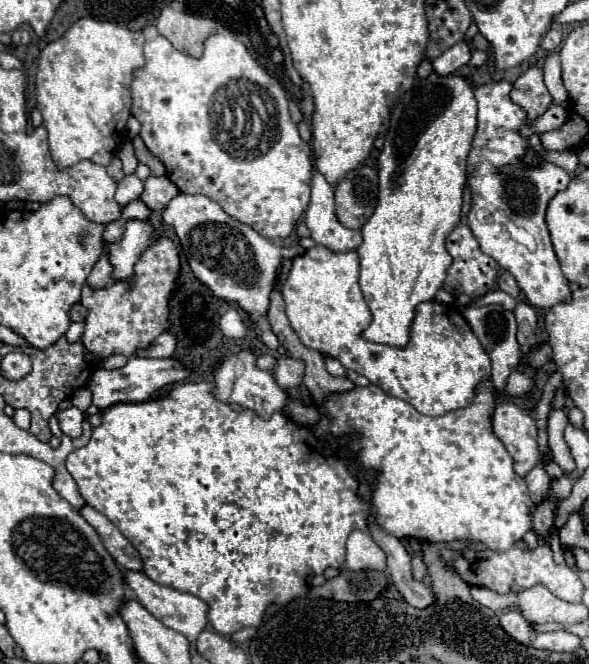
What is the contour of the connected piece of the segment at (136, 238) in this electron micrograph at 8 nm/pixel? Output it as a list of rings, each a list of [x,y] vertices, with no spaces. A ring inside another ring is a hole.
[[[128,221],[124,237],[108,247],[110,263],[114,267],[114,279],[132,279],[134,263],[140,253],[150,245],[152,225],[148,221]]]

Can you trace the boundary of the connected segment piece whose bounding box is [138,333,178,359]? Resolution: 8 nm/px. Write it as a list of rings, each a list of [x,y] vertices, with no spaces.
[[[162,333],[154,343],[152,343],[152,347],[148,347],[148,349],[144,349],[144,351],[138,351],[138,355],[142,357],[170,357],[170,355],[174,355],[174,351],[176,351],[176,345],[178,345],[178,337],[174,335],[174,333]]]

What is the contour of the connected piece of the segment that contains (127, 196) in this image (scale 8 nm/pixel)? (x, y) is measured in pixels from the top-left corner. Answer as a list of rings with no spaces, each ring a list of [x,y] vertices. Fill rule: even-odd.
[[[126,175],[118,181],[118,191],[116,191],[116,201],[120,205],[126,205],[132,199],[138,199],[140,193],[144,191],[144,183],[136,175]]]

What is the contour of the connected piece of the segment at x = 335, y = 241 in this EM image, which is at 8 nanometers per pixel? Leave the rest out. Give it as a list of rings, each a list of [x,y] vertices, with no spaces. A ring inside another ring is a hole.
[[[314,169],[310,179],[312,199],[304,213],[304,221],[318,245],[332,251],[352,251],[362,243],[360,231],[344,227],[334,213],[334,187]]]

